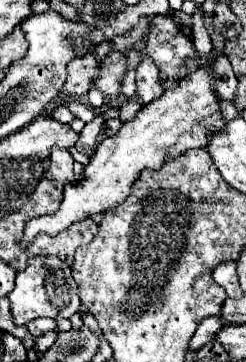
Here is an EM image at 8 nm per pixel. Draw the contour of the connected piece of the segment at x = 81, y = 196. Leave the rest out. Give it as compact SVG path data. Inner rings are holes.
M198 68L196 74L184 78L180 86L166 88L160 98L142 106L142 110L130 122L122 124L122 128L112 138L104 138L98 144L98 148L90 156L90 162L86 164L86 180L82 180L78 186L64 188L64 200L58 212L52 216L34 218L26 224L24 242L32 242L40 232L56 236L74 222L114 208L128 196L134 180L144 168L158 170L166 160L178 158L190 148L206 148L208 138L226 124L218 110L218 96L212 84L212 70Z

